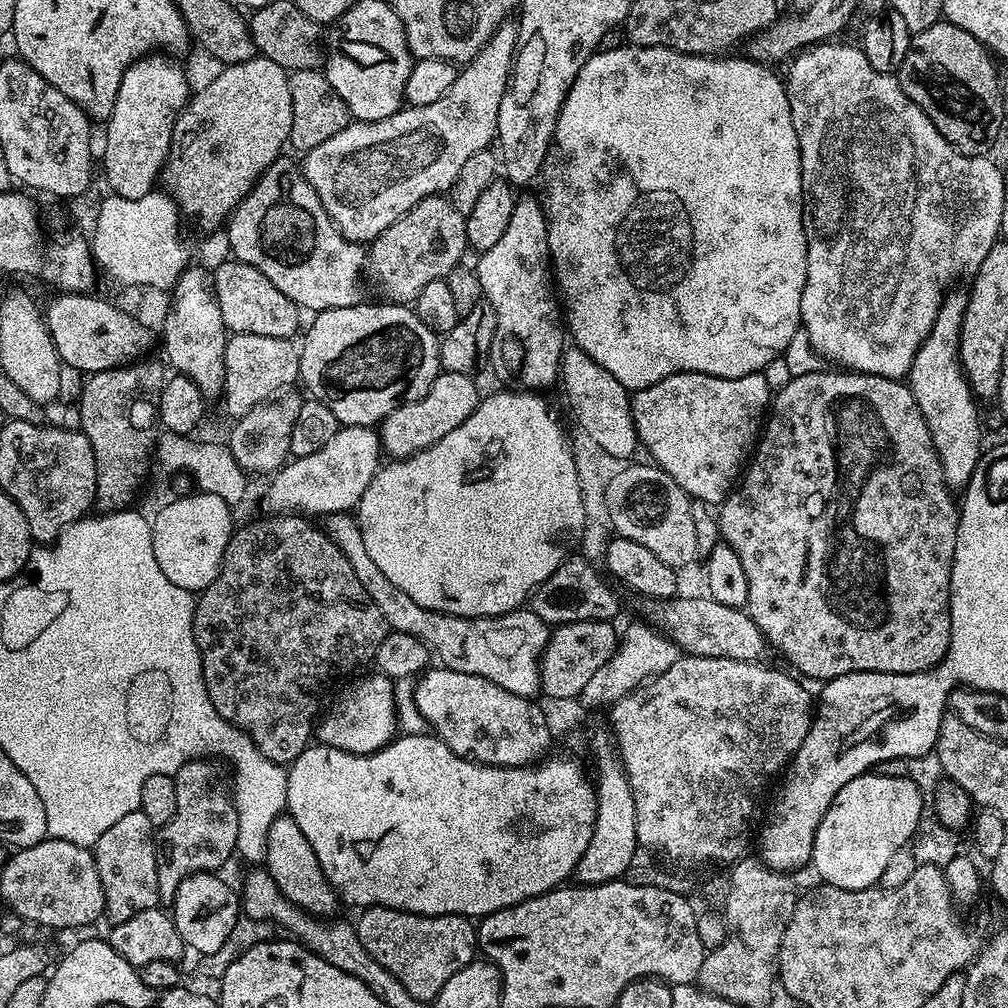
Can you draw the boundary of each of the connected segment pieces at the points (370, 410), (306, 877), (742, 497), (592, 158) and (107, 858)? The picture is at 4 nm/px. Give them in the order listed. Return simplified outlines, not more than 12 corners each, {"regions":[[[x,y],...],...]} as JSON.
{"regions":[[[400,302],[315,313],[300,380],[343,425],[430,390],[440,340]],[[298,822],[266,828],[263,867],[311,916],[332,918],[338,893]],[[791,377],[719,505],[797,668],[925,672],[960,521],[907,383]],[[769,65],[571,77],[544,217],[571,343],[629,390],[801,331]],[[139,810],[94,845],[104,916],[161,903],[156,836]]]}

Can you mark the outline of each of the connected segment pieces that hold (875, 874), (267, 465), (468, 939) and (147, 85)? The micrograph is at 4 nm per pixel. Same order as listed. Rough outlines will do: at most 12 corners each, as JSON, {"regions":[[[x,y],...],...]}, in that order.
{"regions":[[[907,774],[838,790],[811,867],[842,890],[879,885],[911,845],[925,793]],[[303,397],[237,417],[228,440],[248,474],[287,463]],[[377,904],[354,927],[419,1000],[471,964],[466,916]],[[168,54],[122,74],[104,136],[113,193],[157,187],[188,76]]]}

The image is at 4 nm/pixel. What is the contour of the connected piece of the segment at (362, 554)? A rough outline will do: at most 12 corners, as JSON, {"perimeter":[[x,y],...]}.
{"perimeter":[[355,515],[322,520],[393,632],[510,694],[540,692],[549,625],[517,608],[418,606],[375,562]]}

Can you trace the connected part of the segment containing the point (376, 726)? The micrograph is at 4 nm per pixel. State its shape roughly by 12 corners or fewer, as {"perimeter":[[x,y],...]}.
{"perimeter":[[371,674],[323,713],[314,736],[370,754],[398,732],[394,682]]}

